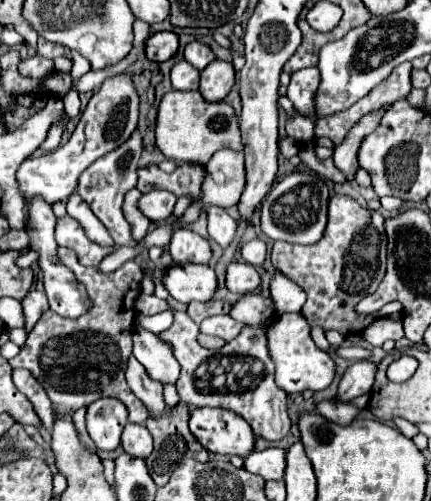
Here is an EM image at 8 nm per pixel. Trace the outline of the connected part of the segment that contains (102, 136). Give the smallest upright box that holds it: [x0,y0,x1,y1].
[18,74,138,202]

